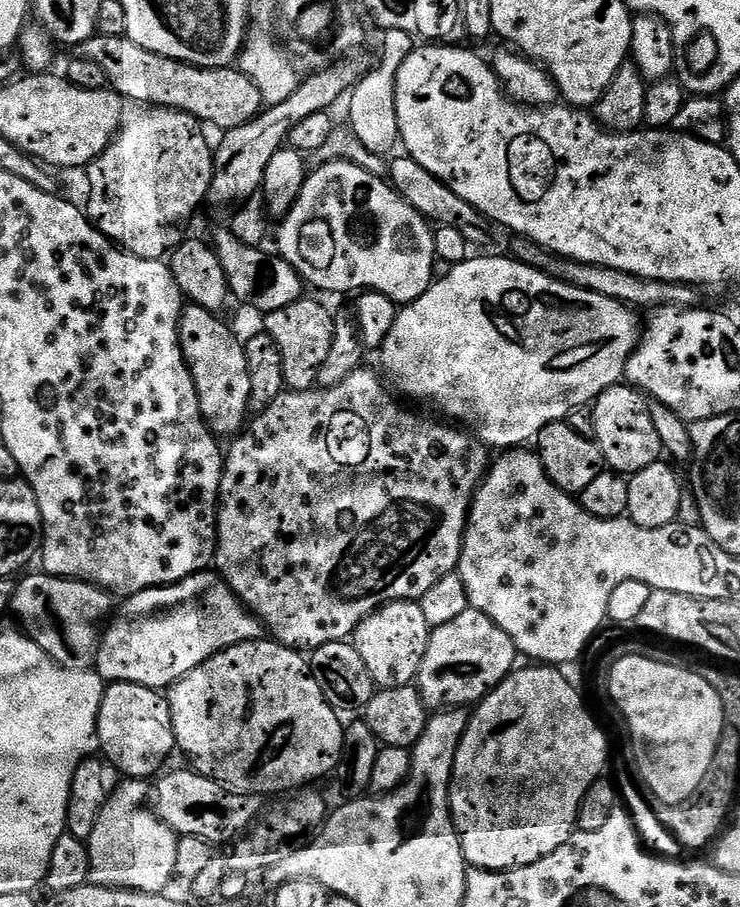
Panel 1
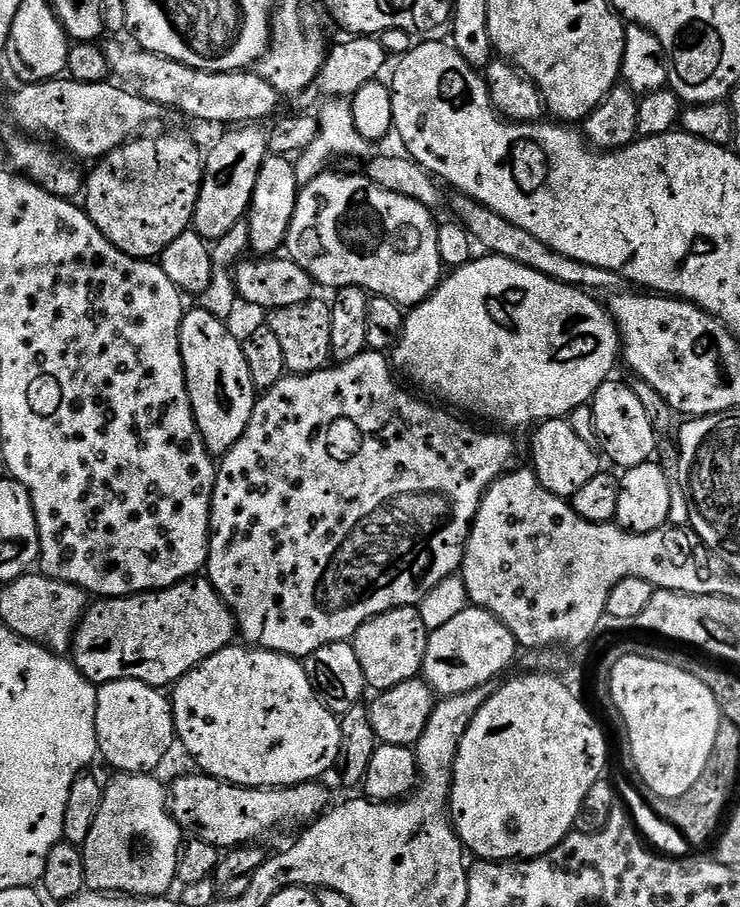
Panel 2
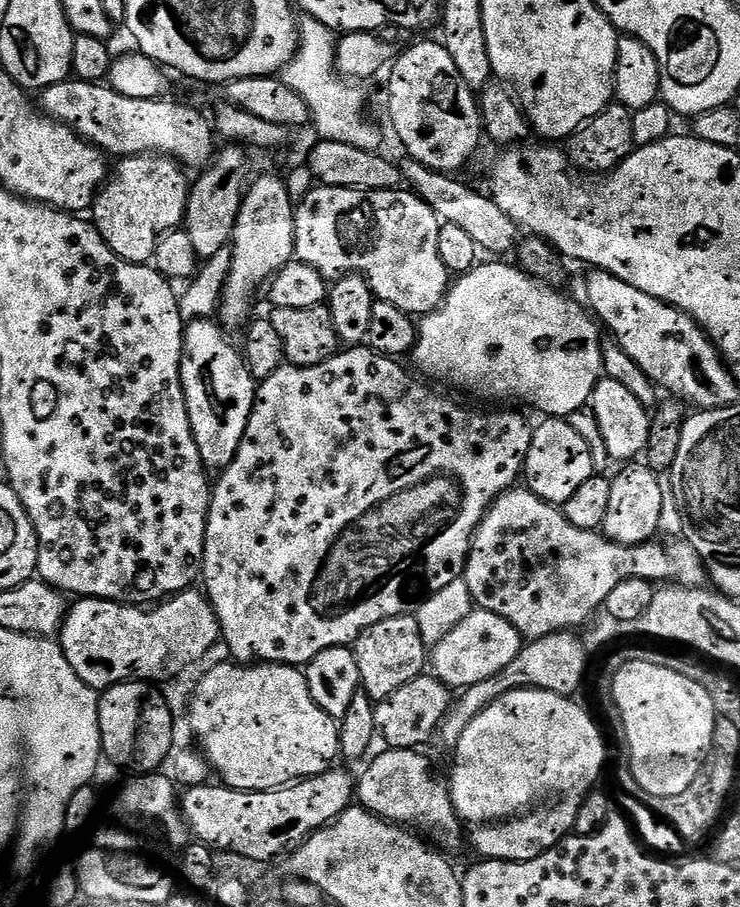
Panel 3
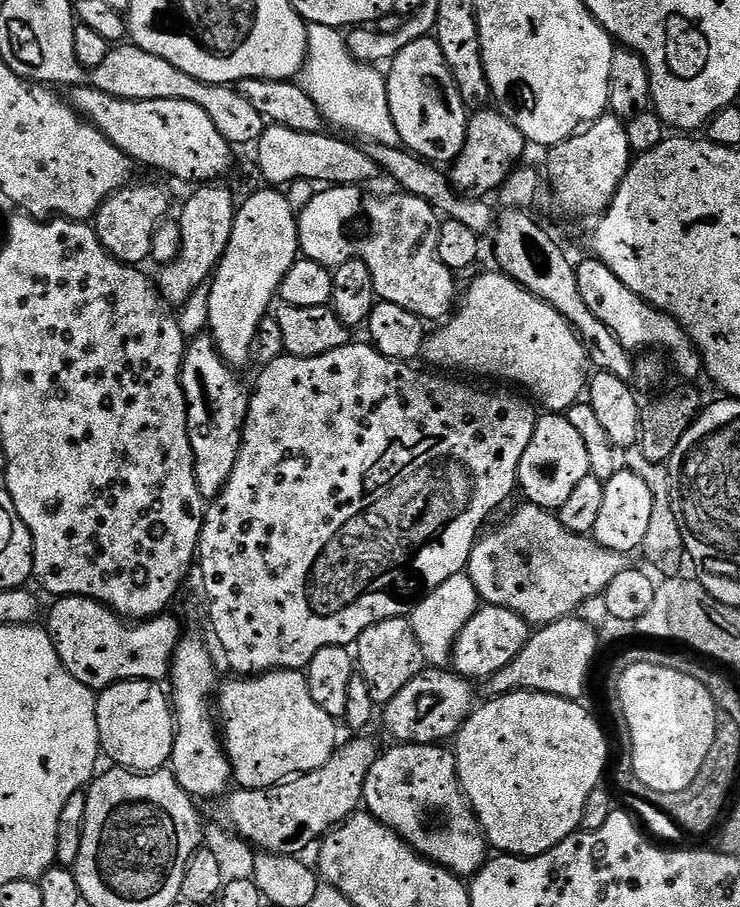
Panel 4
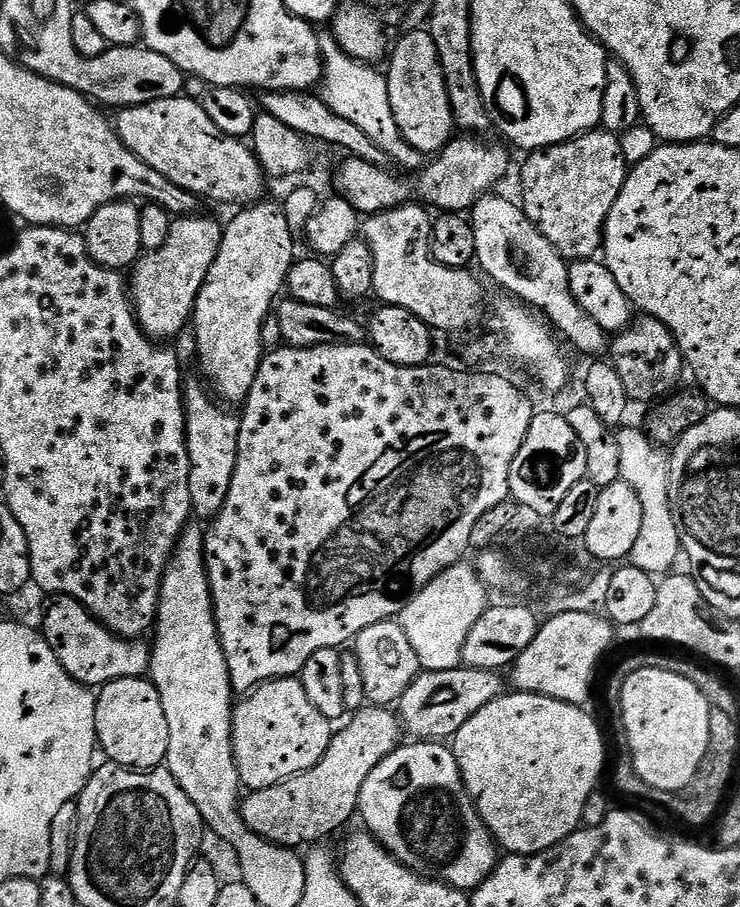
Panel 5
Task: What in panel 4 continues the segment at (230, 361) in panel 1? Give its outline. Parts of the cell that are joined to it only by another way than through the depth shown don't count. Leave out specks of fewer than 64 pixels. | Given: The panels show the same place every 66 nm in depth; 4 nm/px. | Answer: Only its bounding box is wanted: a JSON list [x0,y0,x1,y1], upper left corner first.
[180,335,250,502]

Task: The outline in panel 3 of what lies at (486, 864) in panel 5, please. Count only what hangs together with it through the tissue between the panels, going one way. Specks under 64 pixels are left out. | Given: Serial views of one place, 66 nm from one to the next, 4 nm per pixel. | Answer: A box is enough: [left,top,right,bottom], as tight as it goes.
[358,748,466,849]

